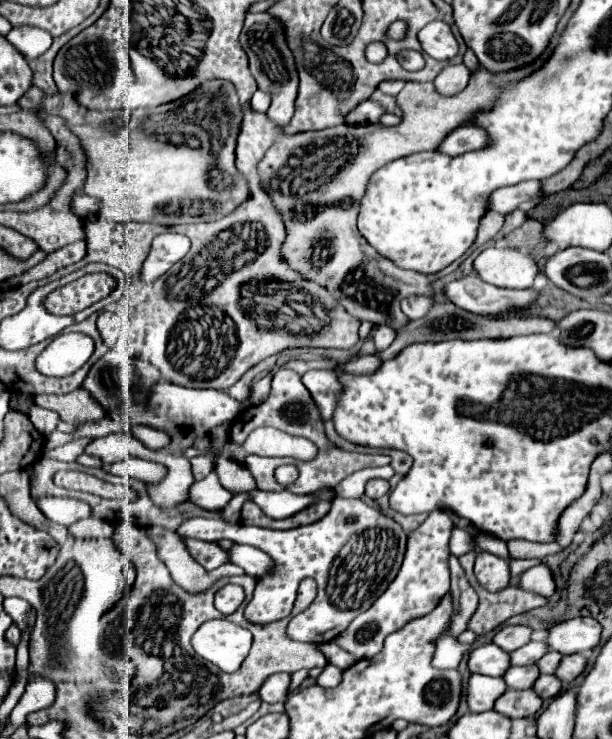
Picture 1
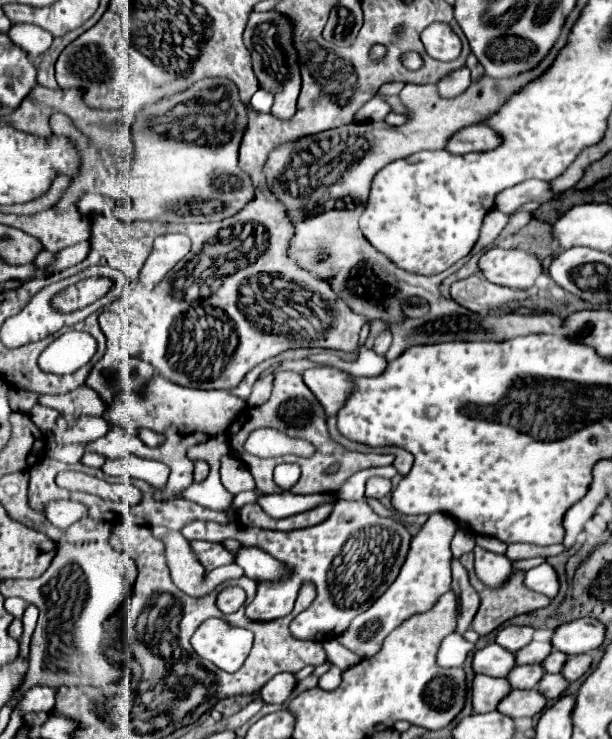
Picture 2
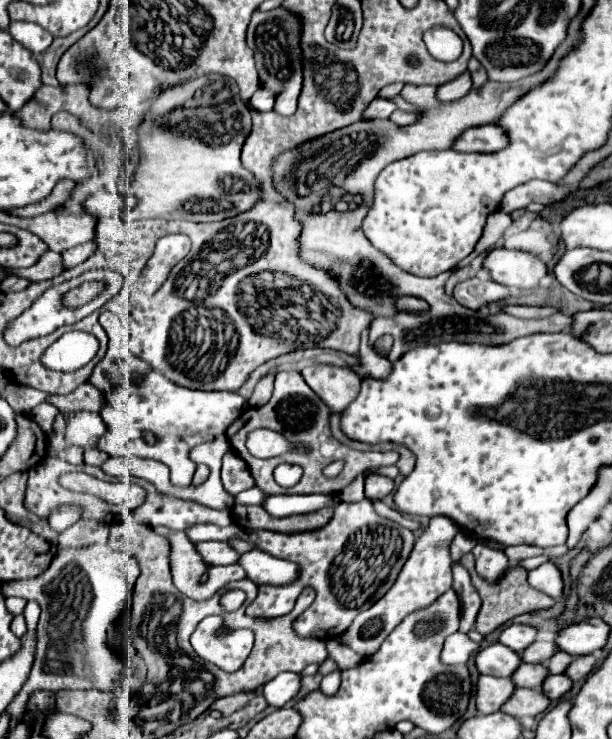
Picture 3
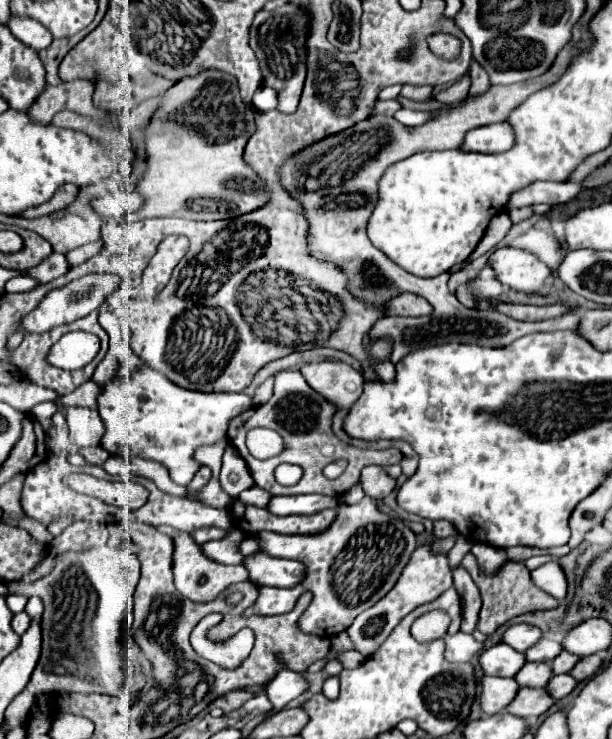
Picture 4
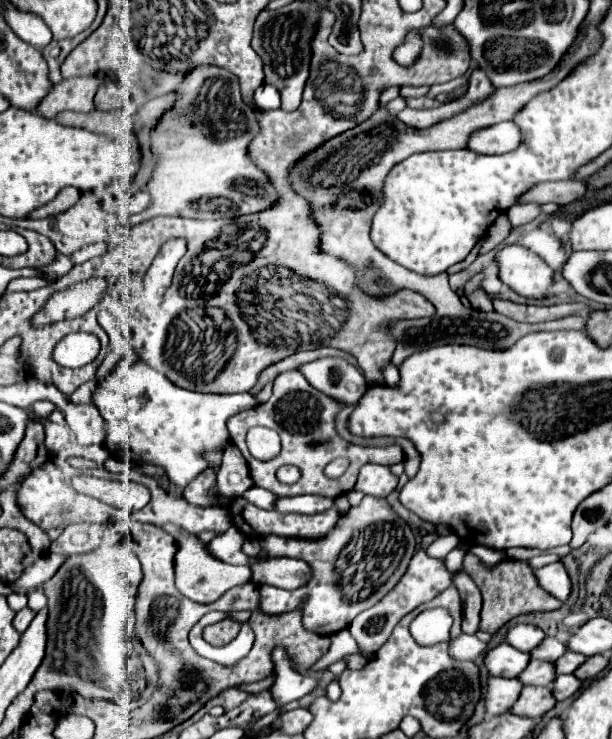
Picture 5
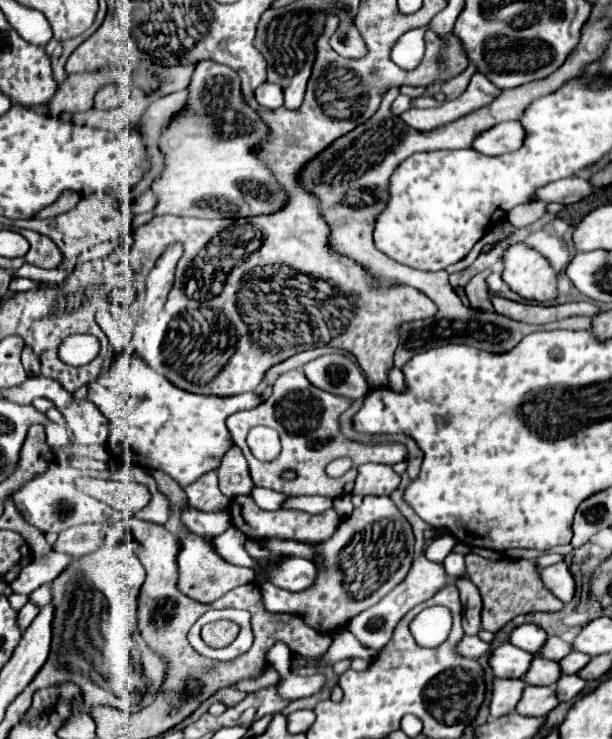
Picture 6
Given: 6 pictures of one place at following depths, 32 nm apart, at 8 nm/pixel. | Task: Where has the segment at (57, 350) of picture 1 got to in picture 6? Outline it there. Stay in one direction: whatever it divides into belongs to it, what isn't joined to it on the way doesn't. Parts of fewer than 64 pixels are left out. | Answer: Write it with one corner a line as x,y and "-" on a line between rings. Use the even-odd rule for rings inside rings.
68,336
64,344
60,346
60,358
66,360
66,364
72,366
84,366
96,358
96,352
90,350
90,340
96,340
92,336

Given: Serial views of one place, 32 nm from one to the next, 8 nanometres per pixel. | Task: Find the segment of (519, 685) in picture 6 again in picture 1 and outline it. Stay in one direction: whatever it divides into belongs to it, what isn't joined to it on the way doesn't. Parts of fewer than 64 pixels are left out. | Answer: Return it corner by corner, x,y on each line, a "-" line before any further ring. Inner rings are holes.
472,674
468,682
468,706
472,712
486,712
494,708
494,702
508,690
502,678
490,678

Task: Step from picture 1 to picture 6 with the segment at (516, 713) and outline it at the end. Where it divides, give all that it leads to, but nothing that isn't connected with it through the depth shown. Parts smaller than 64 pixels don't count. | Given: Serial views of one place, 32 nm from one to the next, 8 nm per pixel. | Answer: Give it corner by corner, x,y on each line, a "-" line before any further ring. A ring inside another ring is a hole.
526,686
516,712
522,716
542,716
546,718
558,706
556,688
554,686

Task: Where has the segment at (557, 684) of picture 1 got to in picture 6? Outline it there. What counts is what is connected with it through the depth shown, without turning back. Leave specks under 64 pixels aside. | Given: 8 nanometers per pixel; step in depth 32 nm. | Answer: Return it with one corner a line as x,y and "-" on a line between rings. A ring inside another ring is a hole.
560,676
560,684
556,686
556,696
560,702
572,700
578,694
582,694
586,688
586,680
582,680
580,676

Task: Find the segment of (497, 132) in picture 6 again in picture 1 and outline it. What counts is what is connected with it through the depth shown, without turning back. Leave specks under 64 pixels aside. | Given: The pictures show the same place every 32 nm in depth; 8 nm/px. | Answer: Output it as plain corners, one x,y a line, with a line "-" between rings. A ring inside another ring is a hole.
462,126
458,128
458,132
452,132
452,136
448,136
448,140
444,144
440,144
440,152
446,152
448,156
456,156
456,154
464,154
468,150
480,150
488,144
488,134
482,128
474,128
474,126

